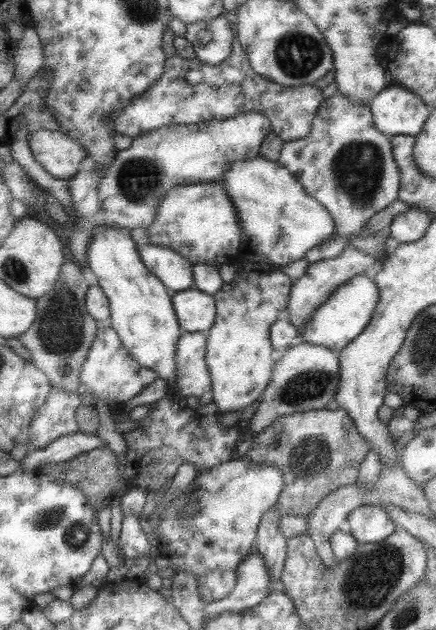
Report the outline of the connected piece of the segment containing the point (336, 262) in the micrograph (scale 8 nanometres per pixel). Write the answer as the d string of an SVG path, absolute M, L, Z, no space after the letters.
M346 246L341 251L341 254L335 258L309 263L303 276L292 282L284 313L284 317L297 329L297 335L302 334L302 328L305 326L308 318L311 318L312 312L320 304L323 304L338 286L341 286L341 284L344 284L349 278L353 278L353 276L365 274L367 268L376 260L379 260L378 256L371 256L352 246Z

